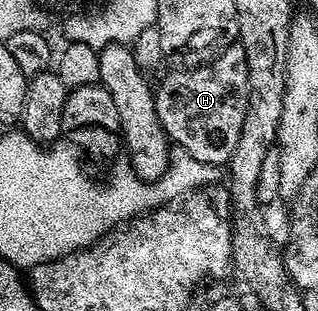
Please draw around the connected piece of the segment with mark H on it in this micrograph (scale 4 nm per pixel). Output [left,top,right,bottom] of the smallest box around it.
[154,40,249,168]

